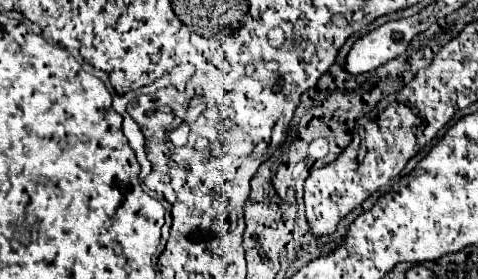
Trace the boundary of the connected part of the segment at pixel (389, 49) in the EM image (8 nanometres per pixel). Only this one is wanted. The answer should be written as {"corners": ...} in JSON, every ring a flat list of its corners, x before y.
{"corners":[[407,18,387,22,369,34,361,36,345,60,345,70,353,76,371,72,381,64,397,58,409,46,409,42,417,35,415,29,407,22]]}

